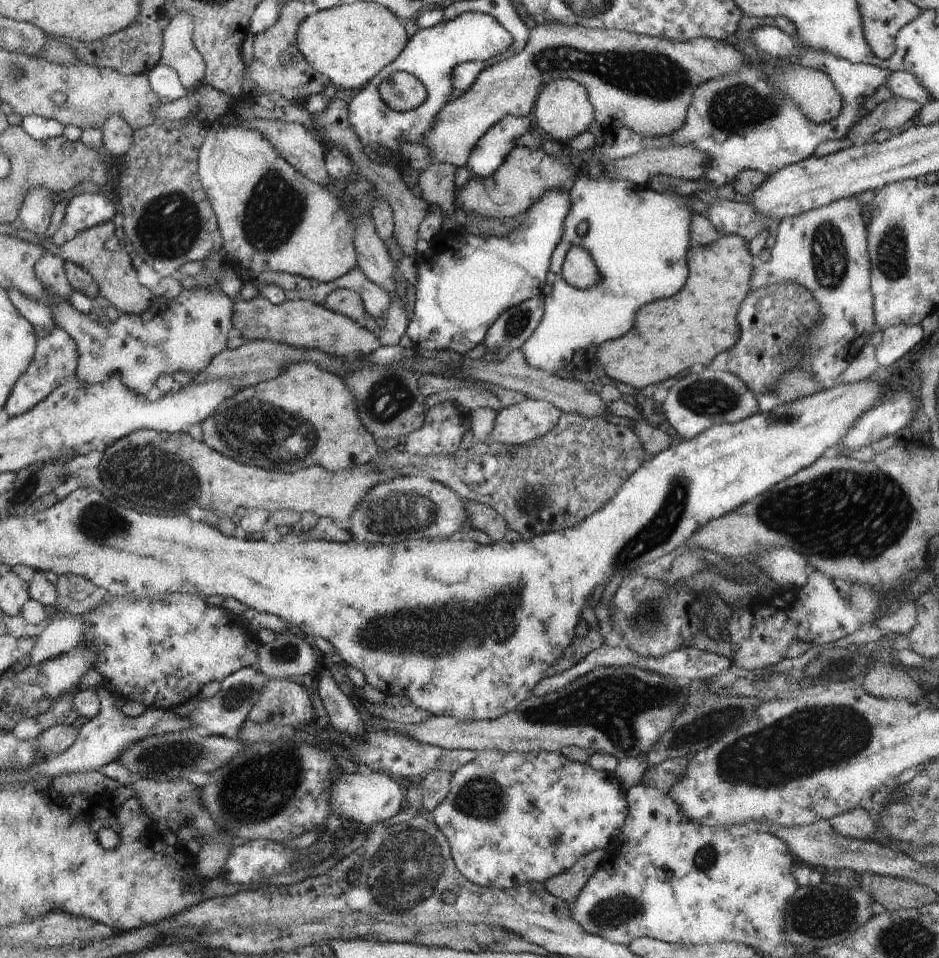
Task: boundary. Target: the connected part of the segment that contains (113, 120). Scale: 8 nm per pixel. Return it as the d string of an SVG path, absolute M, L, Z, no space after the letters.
M110 116L100 129L104 148L112 154L112 158L118 159L128 152L135 130L128 126L128 122L122 116Z

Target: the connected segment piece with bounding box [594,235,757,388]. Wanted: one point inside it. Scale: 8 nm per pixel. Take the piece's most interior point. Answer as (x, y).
(670, 335)

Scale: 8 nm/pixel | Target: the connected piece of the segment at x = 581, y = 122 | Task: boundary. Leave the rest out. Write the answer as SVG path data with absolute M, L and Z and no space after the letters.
M572 79L552 80L545 84L536 97L531 119L535 127L549 140L566 143L575 136L588 131L595 119L595 107L592 106L586 88Z

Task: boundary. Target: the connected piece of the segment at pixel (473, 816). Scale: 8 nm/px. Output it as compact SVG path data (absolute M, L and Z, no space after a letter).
M499 750L479 751L478 756L472 762L461 765L454 774L451 775L451 789L448 796L444 798L436 810L432 812L433 823L442 831L449 842L452 858L458 872L480 886L486 888L496 888L498 890L508 890L516 888L528 882L542 882L552 876L556 876L569 868L572 868L580 856L592 852L596 849L606 849L612 838L618 836L622 830L622 825L628 816L628 803L626 800L626 790L615 777L607 772L596 771L589 764L578 764L568 760L558 751L536 751L536 752L509 752L503 753Z

